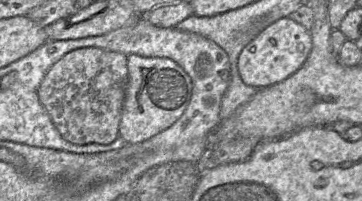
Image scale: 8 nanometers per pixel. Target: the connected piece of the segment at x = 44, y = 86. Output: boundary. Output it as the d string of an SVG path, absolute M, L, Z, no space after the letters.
M86 47L67 53L48 71L39 87L38 96L66 140L78 145L107 145L119 136L127 84L125 54Z

